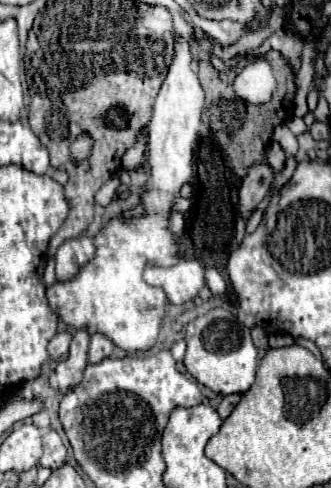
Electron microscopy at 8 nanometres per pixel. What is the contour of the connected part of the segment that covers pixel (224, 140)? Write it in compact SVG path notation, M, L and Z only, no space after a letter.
M270 51L268 55L274 73L276 73L276 81L278 87L270 99L270 103L266 105L250 105L244 103L246 107L246 115L242 119L242 125L238 127L238 97L234 95L232 87L226 87L226 79L220 77L220 71L216 71L208 61L200 61L200 83L204 87L206 93L206 107L204 113L210 121L210 129L218 141L218 145L224 149L224 153L228 155L228 159L232 161L232 169L238 177L244 177L248 173L248 169L256 163L266 163L264 161L264 143L268 143L272 139L272 127L276 123L286 123L292 117L292 99L294 99L294 73L292 67L288 65L288 61L278 53L278 51Z

